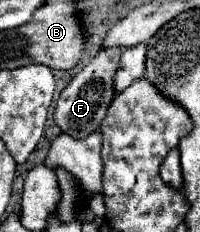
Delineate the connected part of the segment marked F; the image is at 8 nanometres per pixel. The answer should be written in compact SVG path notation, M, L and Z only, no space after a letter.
M108 48L108 50L100 50L86 66L84 70L80 70L70 84L62 90L56 110L54 110L54 122L60 126L60 130L76 140L82 140L84 136L88 136L90 132L94 132L100 122L106 116L106 110L114 98L114 74L120 62L120 48Z

